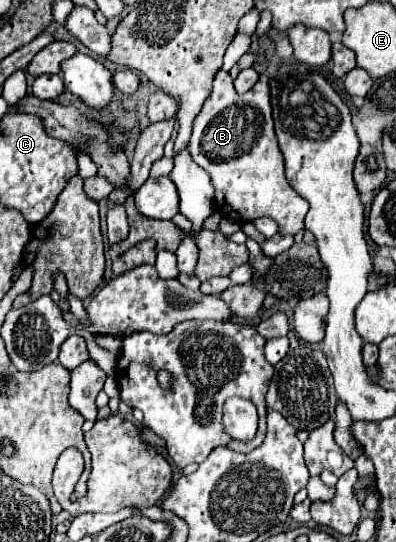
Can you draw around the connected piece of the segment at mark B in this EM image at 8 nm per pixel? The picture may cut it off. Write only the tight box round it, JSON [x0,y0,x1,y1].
[188,69,308,235]

